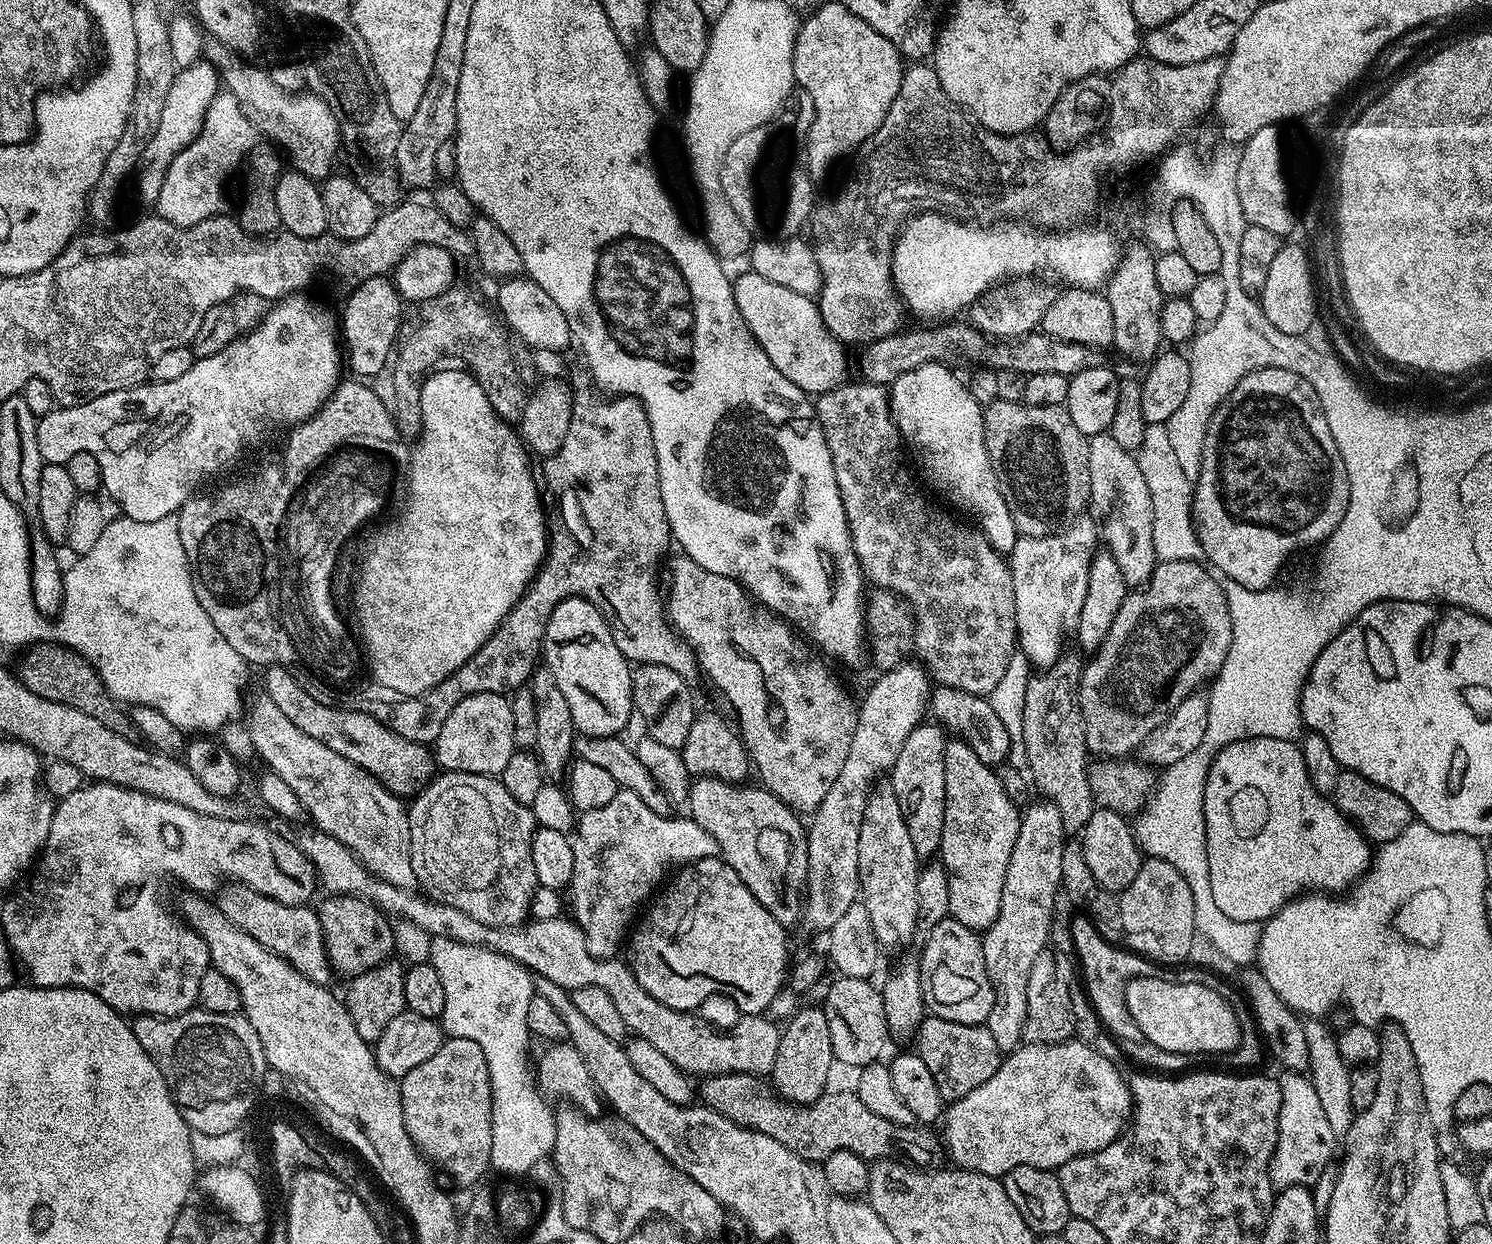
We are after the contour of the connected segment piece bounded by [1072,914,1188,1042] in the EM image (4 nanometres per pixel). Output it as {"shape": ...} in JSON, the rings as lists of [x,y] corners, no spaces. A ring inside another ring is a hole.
{"shape":[[[1079,915],[1072,920],[1072,948],[1076,951],[1077,958],[1080,959],[1080,972],[1084,975],[1083,991],[1086,993],[1088,1001],[1092,1003],[1092,1008],[1096,1011],[1100,1023],[1117,1041],[1139,1041],[1141,1039],[1140,1031],[1126,1006],[1124,985],[1136,976],[1153,976],[1177,984],[1180,980],[1188,980],[1188,972],[1184,966],[1164,967],[1127,947],[1116,948],[1120,946],[1102,938],[1102,934],[1098,934],[1098,930],[1092,925],[1087,915]]]}

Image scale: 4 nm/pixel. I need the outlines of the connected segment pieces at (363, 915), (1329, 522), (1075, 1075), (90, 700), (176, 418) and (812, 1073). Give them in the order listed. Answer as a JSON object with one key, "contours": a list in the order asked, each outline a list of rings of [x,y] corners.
{"contours":[[[[335,894],[324,899],[326,900],[316,913],[322,926],[328,960],[335,973],[341,973],[345,978],[353,978],[391,957],[395,951],[393,923],[372,901],[358,896]]],[[[1263,368],[1246,374],[1246,378],[1242,378],[1242,382],[1234,386],[1234,390],[1230,390],[1228,399],[1214,410],[1202,446],[1200,473],[1192,490],[1192,521],[1196,523],[1198,542],[1204,551],[1203,559],[1221,577],[1238,582],[1244,588],[1261,592],[1263,588],[1271,588],[1277,583],[1276,575],[1283,570],[1284,563],[1295,552],[1300,552],[1303,548],[1310,547],[1311,544],[1323,545],[1328,535],[1342,522],[1349,502],[1350,482],[1346,474],[1346,466],[1334,446],[1334,434],[1330,434],[1330,426],[1326,426],[1326,414],[1318,402],[1318,394],[1314,394],[1314,386],[1310,386],[1310,382],[1306,382],[1298,374],[1285,368]]],[[[1078,1039],[1064,1040],[1050,1044],[1022,1044],[1017,1049],[1013,1049],[1000,1063],[997,1071],[994,1072],[979,1088],[970,1091],[969,1094],[953,1101],[946,1109],[942,1120],[942,1139],[951,1163],[955,1167],[969,1169],[971,1172],[984,1173],[987,1176],[1002,1178],[1015,1166],[1037,1166],[1039,1169],[1048,1171],[1059,1169],[1070,1160],[1070,1158],[1085,1156],[1087,1153],[1094,1153],[1110,1146],[1120,1137],[1126,1125],[1129,1123],[1132,1109],[1132,1092],[1128,1089],[1128,1080],[1120,1077],[1117,1065],[1113,1061],[1107,1060],[1102,1054],[1098,1054],[1092,1047],[1086,1046]]],[[[41,642],[27,649],[19,660],[18,677],[34,694],[41,695],[50,702],[62,703],[85,714],[90,714],[91,717],[102,722],[102,725],[116,731],[118,735],[129,735],[129,713],[113,700],[102,678],[85,656],[79,656],[74,649],[65,648],[63,644]]],[[[308,294],[286,296],[275,301],[259,324],[251,331],[245,331],[239,338],[231,340],[222,350],[218,350],[218,354],[199,357],[192,363],[190,370],[182,374],[182,378],[163,382],[145,382],[136,385],[135,388],[114,390],[110,394],[82,400],[79,404],[53,407],[51,412],[47,412],[36,421],[38,454],[45,464],[62,465],[67,465],[68,460],[74,458],[74,454],[79,452],[90,454],[100,467],[100,483],[103,491],[105,493],[108,491],[116,499],[116,504],[120,507],[119,511],[125,516],[134,518],[134,522],[158,522],[158,518],[166,518],[179,513],[180,507],[192,499],[194,493],[200,488],[198,487],[200,480],[208,480],[211,476],[218,475],[231,460],[236,460],[243,454],[244,447],[254,447],[263,438],[264,432],[272,432],[276,427],[291,429],[319,412],[320,407],[332,397],[332,392],[342,379],[340,364],[342,368],[342,336],[338,331],[337,317],[332,317],[330,309],[323,308],[316,300],[311,300]]],[[[823,1007],[804,1008],[793,1014],[788,1025],[783,1025],[778,1044],[778,1058],[774,1058],[770,1083],[777,1096],[783,1100],[793,1104],[813,1104],[829,1087],[832,1064],[834,1065],[834,1057],[830,1042],[830,1022],[826,1022]]]]}

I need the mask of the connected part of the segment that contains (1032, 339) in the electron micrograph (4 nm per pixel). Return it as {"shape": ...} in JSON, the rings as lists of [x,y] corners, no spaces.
{"shape":[[[950,320],[936,327],[928,326],[925,327],[928,328],[926,330],[899,330],[892,335],[867,343],[860,358],[860,372],[863,375],[861,377],[867,383],[890,386],[902,374],[917,366],[944,362],[950,360],[953,355],[978,362],[974,364],[996,372],[1002,369],[1014,370],[1023,376],[1054,373],[1071,378],[1084,369],[1098,368],[1102,364],[1099,351],[1085,348],[1080,344],[1064,343],[1040,330],[1035,330],[1019,339],[989,342],[987,337],[973,325],[958,321]]]}

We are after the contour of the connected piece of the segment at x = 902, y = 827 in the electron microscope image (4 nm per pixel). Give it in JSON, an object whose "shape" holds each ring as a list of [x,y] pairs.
{"shape":[[[880,782],[868,793],[866,810],[862,814],[862,830],[858,830],[858,874],[860,875],[860,896],[870,910],[870,926],[874,926],[874,938],[881,949],[896,948],[904,944],[916,932],[918,927],[918,857],[914,844],[910,842],[910,832],[906,830],[906,822],[902,810],[898,806],[898,798],[891,783]]]}

